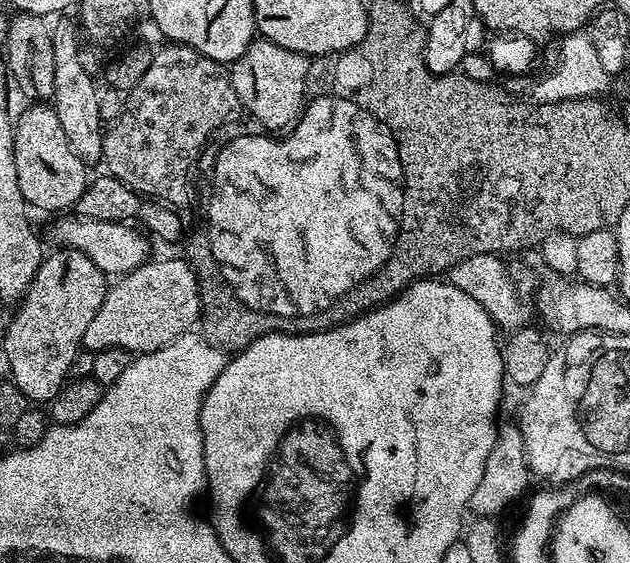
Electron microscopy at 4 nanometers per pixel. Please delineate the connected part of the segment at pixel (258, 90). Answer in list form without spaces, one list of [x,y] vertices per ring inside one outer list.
[[[254,39],[247,47],[247,51],[243,51],[239,60],[232,62],[231,76],[237,92],[237,100],[243,106],[243,109],[246,109],[253,116],[251,117],[252,120],[262,130],[277,131],[273,129],[281,129],[280,131],[285,131],[300,118],[303,106],[307,101],[305,80],[307,79],[309,63],[310,58],[306,54],[287,51],[287,47],[279,47],[264,39]]]

